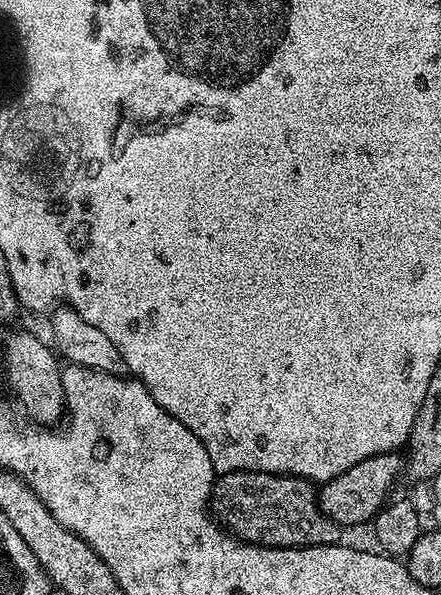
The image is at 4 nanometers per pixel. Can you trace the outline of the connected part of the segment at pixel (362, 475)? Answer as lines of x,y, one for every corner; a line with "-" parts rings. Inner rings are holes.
397,452
381,453
372,459
364,459
364,463
356,463
356,467
348,467
344,475
336,475
336,479
325,482
318,489
318,505
340,527
346,525
362,525
373,522
383,505
387,504
390,492
398,481
398,472
403,472
404,461
398,458

